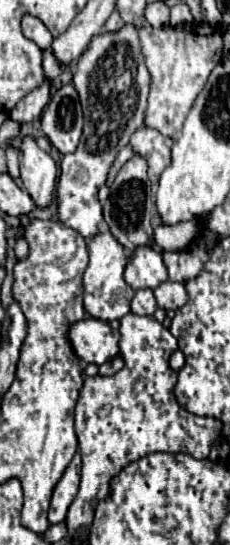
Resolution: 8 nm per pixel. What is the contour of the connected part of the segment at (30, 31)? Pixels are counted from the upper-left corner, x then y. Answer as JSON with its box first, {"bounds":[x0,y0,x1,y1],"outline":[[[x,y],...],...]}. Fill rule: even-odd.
{"bounds":[22,16,52,48],"outline":[[[24,16],[22,18],[22,32],[26,38],[30,38],[32,42],[36,42],[40,48],[50,48],[52,44],[52,34],[48,32],[48,28],[42,24],[42,20],[38,20],[36,16]]]}

